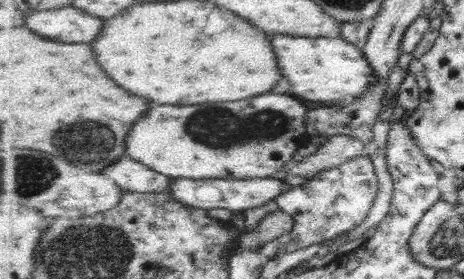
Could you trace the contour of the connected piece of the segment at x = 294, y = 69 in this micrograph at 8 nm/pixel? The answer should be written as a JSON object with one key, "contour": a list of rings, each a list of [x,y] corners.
{"contour":[[[273,34],[272,45],[275,54],[279,56],[279,68],[291,85],[290,94],[297,99],[308,100],[309,102],[333,102],[347,103],[360,95],[367,95],[372,87],[379,83],[375,76],[375,68],[371,61],[363,57],[362,49],[342,38],[331,39],[331,37],[298,37],[291,35]]]}

